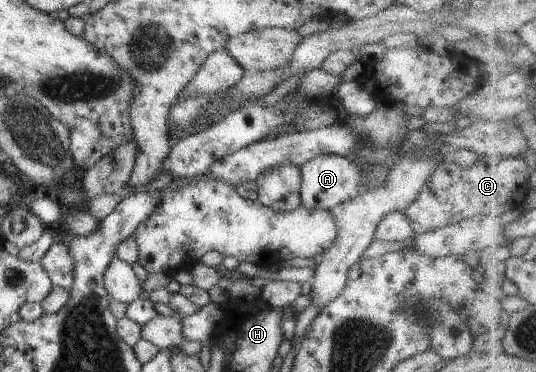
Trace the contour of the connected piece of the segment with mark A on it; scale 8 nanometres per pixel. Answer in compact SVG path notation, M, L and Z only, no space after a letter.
M319 154L304 161L299 166L300 186L299 197L300 204L305 209L327 210L333 209L335 205L339 205L345 199L353 199L359 193L367 193L377 189L379 185L383 185L383 181L389 175L388 167L373 167L371 171L367 171L365 175L361 173L361 167L357 161L351 161L347 156L337 154Z

